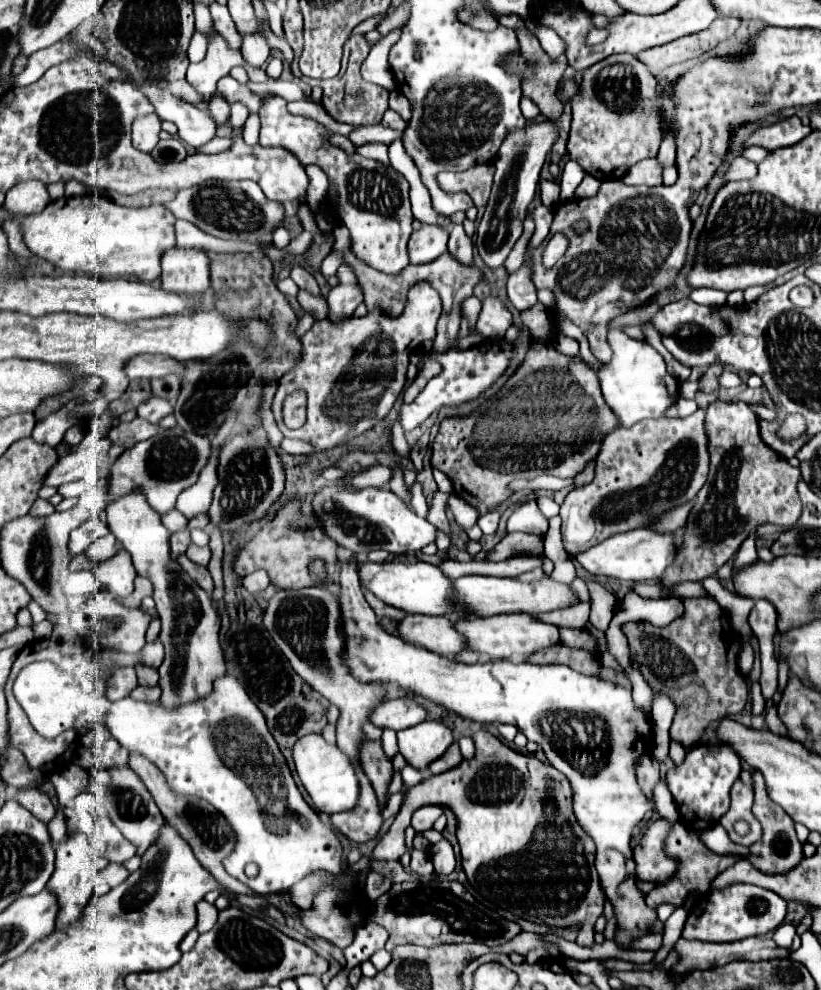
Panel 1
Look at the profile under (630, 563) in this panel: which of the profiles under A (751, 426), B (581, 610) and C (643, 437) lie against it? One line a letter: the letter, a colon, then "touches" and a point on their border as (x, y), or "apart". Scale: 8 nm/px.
A: touches (668, 565)
B: apart
C: touches (609, 537)

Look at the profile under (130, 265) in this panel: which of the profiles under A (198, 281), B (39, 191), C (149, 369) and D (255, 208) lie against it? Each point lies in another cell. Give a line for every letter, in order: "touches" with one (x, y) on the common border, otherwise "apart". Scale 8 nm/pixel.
A: touches (160, 262)
B: touches (33, 213)
C: apart
D: touches (170, 211)

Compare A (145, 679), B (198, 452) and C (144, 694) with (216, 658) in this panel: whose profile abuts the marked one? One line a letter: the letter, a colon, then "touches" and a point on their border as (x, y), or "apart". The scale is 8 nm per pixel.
A: touches (158, 675)
B: touches (145, 499)
C: touches (159, 694)

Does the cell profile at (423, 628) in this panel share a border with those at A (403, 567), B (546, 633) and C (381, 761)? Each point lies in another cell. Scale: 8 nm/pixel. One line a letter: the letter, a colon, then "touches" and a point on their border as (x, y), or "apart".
A: touches (430, 614)
B: touches (459, 633)
C: apart

